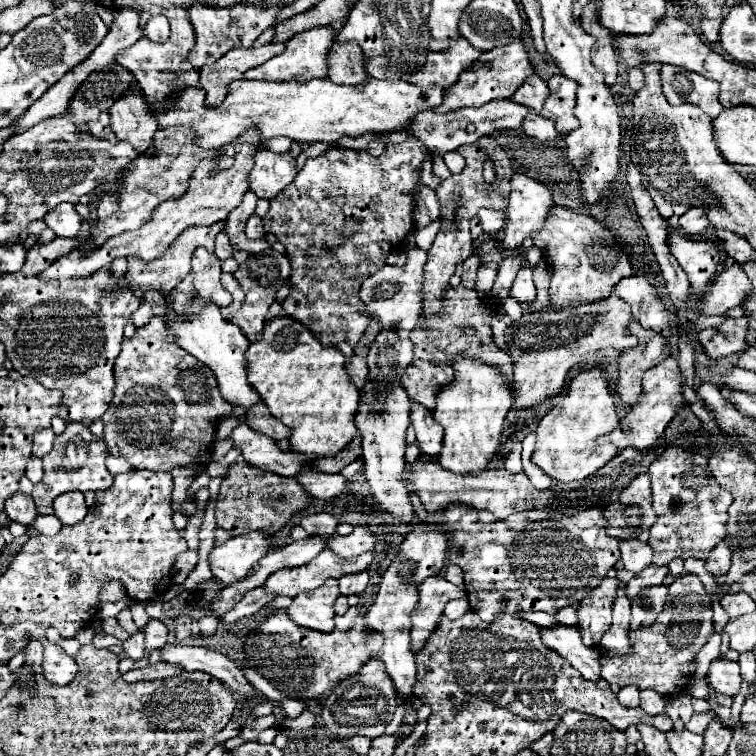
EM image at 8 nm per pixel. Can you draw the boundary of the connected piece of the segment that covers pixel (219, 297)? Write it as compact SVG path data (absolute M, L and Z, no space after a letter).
M197 249L193 253L191 273L177 285L177 289L171 295L175 313L183 313L183 317L187 317L189 313L193 315L203 311L207 303L213 303L219 309L229 307L231 295L219 283L219 275L221 261L213 253Z

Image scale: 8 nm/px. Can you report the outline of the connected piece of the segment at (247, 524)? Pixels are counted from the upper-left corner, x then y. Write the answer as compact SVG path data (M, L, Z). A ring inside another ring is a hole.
M236 462L229 467L223 478L223 485L217 497L217 525L229 529L233 535L243 535L247 531L267 531L277 533L289 523L291 515L307 505L309 495L303 493L295 477L283 477L267 471L253 469L245 462Z

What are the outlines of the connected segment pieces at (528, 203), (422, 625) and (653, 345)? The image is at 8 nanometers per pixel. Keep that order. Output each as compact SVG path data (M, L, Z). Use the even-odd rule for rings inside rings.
M515 173L511 179L507 209L509 221L505 225L505 239L501 245L505 249L521 247L525 237L531 237L543 229L551 207L555 207L555 197L545 183L539 183L523 173Z
M433 575L419 585L419 595L419 607L415 607L415 615L411 617L413 651L419 651L419 647L423 647L427 635L431 635L431 631L435 629L435 623L439 623L439 615L443 615L447 601L465 597L467 593L463 587L449 583L441 575Z
M631 321L629 333L639 339L639 345L635 349L627 349L619 357L619 381L615 389L625 405L635 405L643 399L643 373L661 363L671 351L663 335L643 329L639 321Z

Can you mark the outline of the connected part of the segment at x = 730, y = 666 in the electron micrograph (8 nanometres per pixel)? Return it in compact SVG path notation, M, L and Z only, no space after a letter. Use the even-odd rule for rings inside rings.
M719 657L715 661L711 661L709 665L709 673L707 679L711 683L711 687L717 693L723 695L737 695L741 689L741 673L739 673L739 663L737 661L729 661L725 657Z

